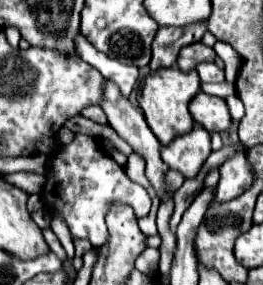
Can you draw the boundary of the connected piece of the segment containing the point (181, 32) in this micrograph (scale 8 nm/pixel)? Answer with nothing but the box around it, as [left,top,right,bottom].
[149,23,207,69]

